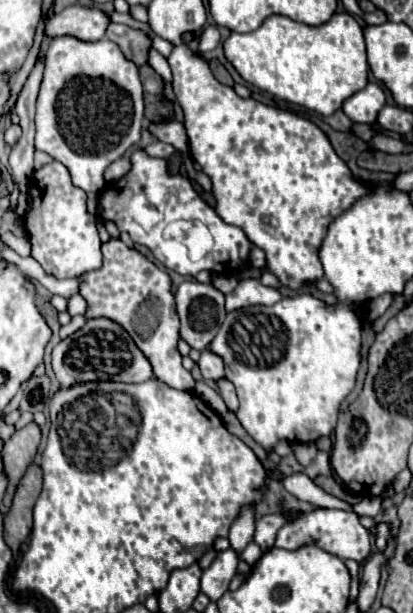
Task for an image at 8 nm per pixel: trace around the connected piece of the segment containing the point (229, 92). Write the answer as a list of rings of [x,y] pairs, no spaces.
[[[187,44],[173,48],[169,66],[173,70],[173,92],[185,114],[189,150],[193,160],[203,166],[203,172],[213,182],[217,214],[225,222],[239,226],[247,238],[267,254],[267,268],[285,286],[299,290],[301,284],[321,280],[323,266],[319,262],[319,248],[327,234],[327,226],[353,206],[357,198],[365,196],[367,188],[353,178],[349,166],[337,156],[327,134],[319,126],[293,112],[265,106],[253,98],[243,100],[233,88],[217,82],[207,60]]]

